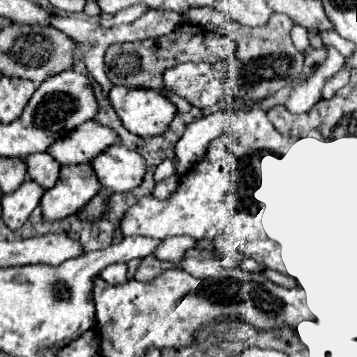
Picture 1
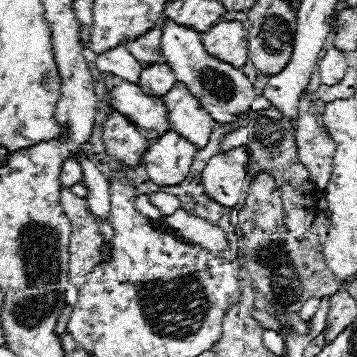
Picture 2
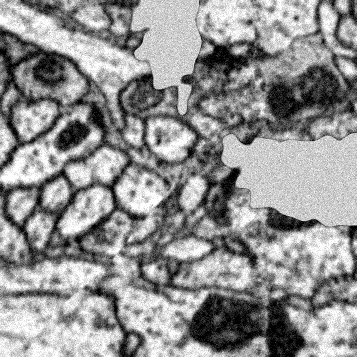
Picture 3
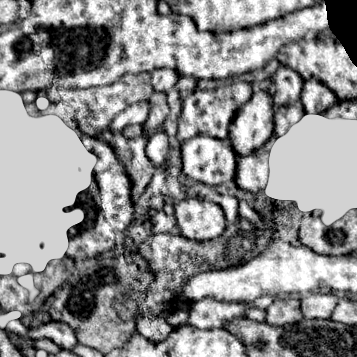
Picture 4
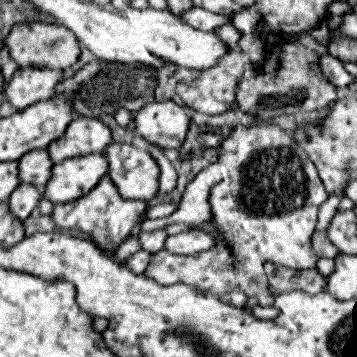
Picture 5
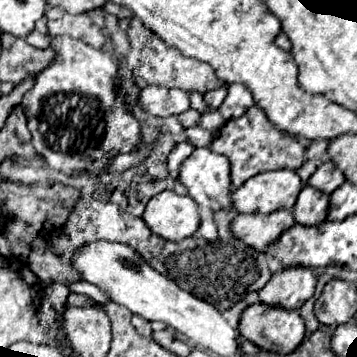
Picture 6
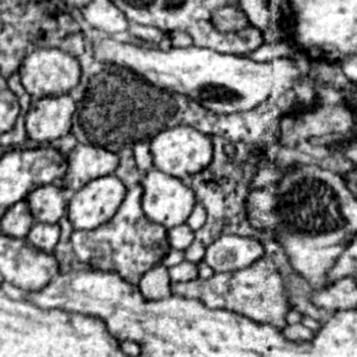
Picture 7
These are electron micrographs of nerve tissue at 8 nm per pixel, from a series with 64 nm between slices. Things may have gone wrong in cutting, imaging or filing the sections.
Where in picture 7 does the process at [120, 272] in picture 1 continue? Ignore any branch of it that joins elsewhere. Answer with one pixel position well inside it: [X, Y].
[185, 272]

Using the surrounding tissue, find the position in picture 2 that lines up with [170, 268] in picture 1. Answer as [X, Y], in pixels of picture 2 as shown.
[75, 222]

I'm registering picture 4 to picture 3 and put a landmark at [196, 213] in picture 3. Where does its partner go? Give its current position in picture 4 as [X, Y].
[151, 145]

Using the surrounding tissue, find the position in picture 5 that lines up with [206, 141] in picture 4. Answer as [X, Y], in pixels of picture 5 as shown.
[122, 187]

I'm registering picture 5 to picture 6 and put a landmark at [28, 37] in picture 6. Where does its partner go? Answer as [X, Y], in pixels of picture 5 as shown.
[335, 254]

